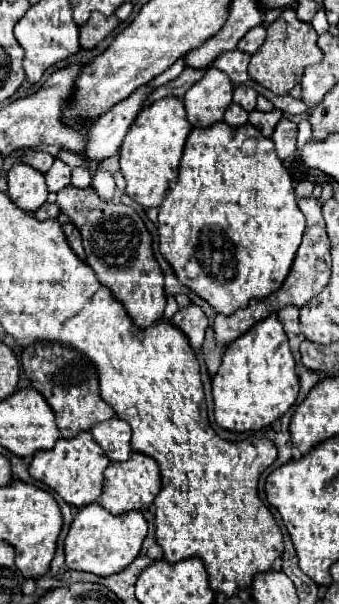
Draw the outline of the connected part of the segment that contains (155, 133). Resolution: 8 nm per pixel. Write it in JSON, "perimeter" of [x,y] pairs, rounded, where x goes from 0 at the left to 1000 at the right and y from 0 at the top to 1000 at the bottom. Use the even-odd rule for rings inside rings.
{"perimeter":[[[484,161],[419,180],[419,187],[395,197],[395,207],[378,214],[354,253],[354,283],[372,296],[372,323],[383,323],[425,346],[472,343],[501,303],[519,300],[525,270],[560,214],[543,171],[519,161]]]}

